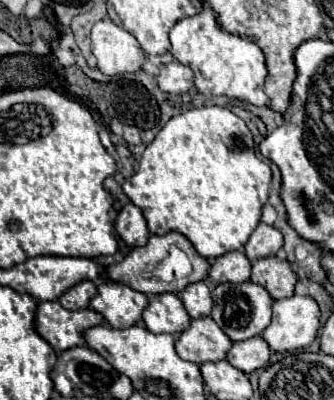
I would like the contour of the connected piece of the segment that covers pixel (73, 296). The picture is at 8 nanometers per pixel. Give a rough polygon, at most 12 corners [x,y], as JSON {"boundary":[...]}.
{"boundary":[[82,281],[58,301],[70,311],[86,309],[96,297],[96,285]]}

